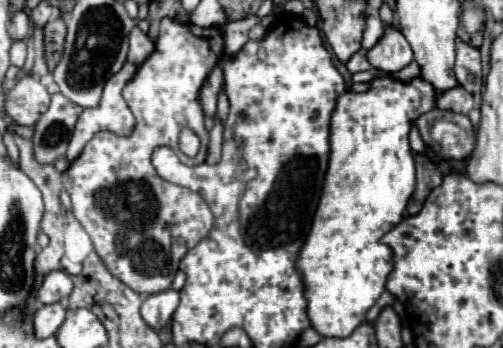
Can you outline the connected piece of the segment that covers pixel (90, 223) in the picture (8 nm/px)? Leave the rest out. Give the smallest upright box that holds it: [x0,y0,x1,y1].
[63,20,223,294]

